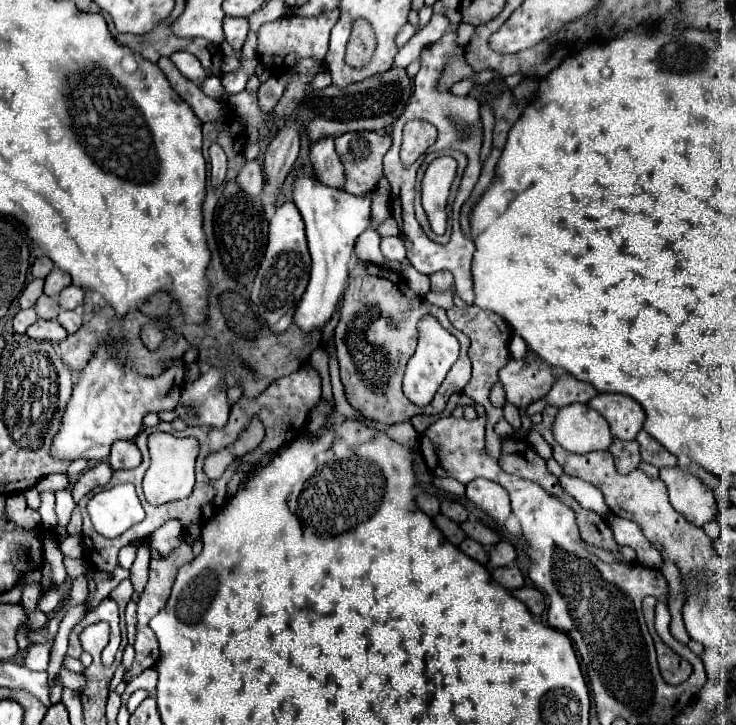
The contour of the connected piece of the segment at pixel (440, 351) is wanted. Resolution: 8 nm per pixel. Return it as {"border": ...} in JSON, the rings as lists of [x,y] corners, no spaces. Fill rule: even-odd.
{"border":[[[424,316],[418,323],[418,348],[414,356],[408,360],[408,368],[404,374],[406,398],[418,406],[426,406],[434,398],[438,386],[446,378],[452,364],[458,360],[458,350],[458,340],[448,330],[444,330],[433,316]]]}

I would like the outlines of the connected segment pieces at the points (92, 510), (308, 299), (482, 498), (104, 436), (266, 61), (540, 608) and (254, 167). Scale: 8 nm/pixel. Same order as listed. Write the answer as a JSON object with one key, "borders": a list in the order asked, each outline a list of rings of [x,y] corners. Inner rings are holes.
{"borders":[[[[118,484],[94,494],[88,502],[88,514],[94,530],[106,538],[116,538],[144,520],[144,508],[132,484]]],[[[302,176],[294,182],[294,204],[298,206],[304,218],[308,248],[312,256],[310,282],[294,314],[294,322],[302,330],[322,328],[336,312],[344,294],[344,284],[348,278],[348,262],[352,256],[354,242],[372,224],[372,196],[374,192],[354,196],[344,190],[330,188],[318,182],[314,176]]],[[[482,478],[472,480],[466,486],[466,496],[472,504],[476,504],[480,510],[484,510],[500,526],[512,514],[508,492],[492,480],[482,480]]],[[[100,348],[88,366],[76,376],[72,396],[62,416],[62,428],[54,436],[52,456],[58,460],[106,460],[110,446],[116,440],[134,440],[142,430],[142,418],[146,412],[172,410],[180,400],[184,384],[184,370],[172,366],[154,378],[136,374],[130,366],[112,358],[114,348]]],[[[332,10],[328,14],[314,16],[314,18],[292,18],[292,16],[284,16],[276,22],[268,22],[260,28],[258,32],[258,58],[264,64],[264,68],[270,74],[286,74],[294,62],[300,62],[304,58],[312,58],[316,62],[322,62],[326,52],[328,52],[328,38],[330,38],[330,30],[332,26],[338,22],[340,18],[340,10]]],[[[524,586],[524,588],[518,588],[512,592],[514,598],[518,598],[520,602],[524,602],[530,610],[532,616],[540,618],[542,612],[546,610],[546,600],[544,600],[544,594],[538,590],[538,588],[532,588],[532,586]]],[[[246,160],[244,168],[240,170],[238,178],[240,188],[248,194],[248,196],[258,196],[264,188],[264,170],[260,160]]]]}

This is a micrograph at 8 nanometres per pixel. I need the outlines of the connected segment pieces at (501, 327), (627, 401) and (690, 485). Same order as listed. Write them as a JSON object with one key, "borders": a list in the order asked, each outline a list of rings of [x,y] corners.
{"borders":[[[[468,306],[468,308],[450,308],[448,310],[448,318],[452,322],[452,326],[456,326],[460,332],[464,332],[468,338],[470,338],[470,360],[472,360],[472,380],[468,382],[468,386],[464,388],[464,392],[478,404],[484,406],[487,418],[488,426],[486,426],[486,448],[488,448],[488,454],[492,454],[494,458],[498,458],[500,454],[500,436],[498,434],[492,434],[492,428],[494,424],[498,422],[503,413],[490,404],[489,395],[490,388],[498,382],[498,370],[504,368],[510,360],[510,352],[508,352],[508,342],[512,338],[512,328],[508,326],[506,320],[502,320],[498,314],[490,312],[490,310],[482,310],[480,306]]],[[[598,394],[588,402],[588,406],[606,418],[612,436],[618,440],[634,440],[646,418],[642,406],[630,396]]],[[[664,468],[660,470],[660,480],[668,488],[670,504],[686,516],[694,526],[704,526],[706,522],[716,518],[716,500],[710,488],[692,476],[684,474],[680,468]]]]}

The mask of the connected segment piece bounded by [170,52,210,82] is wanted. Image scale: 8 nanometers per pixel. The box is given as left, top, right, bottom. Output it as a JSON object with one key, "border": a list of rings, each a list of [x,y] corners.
{"border":[[[178,52],[170,56],[174,60],[174,64],[178,64],[178,70],[182,72],[182,76],[186,76],[188,80],[199,80],[202,82],[204,78],[208,78],[210,73],[202,68],[199,60],[190,54],[190,52]]]}

